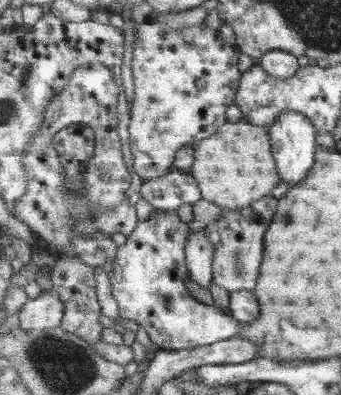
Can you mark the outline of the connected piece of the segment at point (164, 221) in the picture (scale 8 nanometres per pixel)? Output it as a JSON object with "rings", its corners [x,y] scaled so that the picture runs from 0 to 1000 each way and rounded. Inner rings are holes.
{"rings":[[[449,527],[440,549],[396,577],[372,600],[372,613],[346,633],[326,691],[328,742],[352,775],[352,800],[396,810],[434,846],[440,861],[469,884],[531,886],[575,884],[601,873],[672,861],[695,851],[707,818],[680,797],[660,797],[633,772],[607,772],[566,754],[548,729],[548,706],[560,709],[560,686],[545,656],[554,567],[543,567],[519,534],[475,534]]]}

